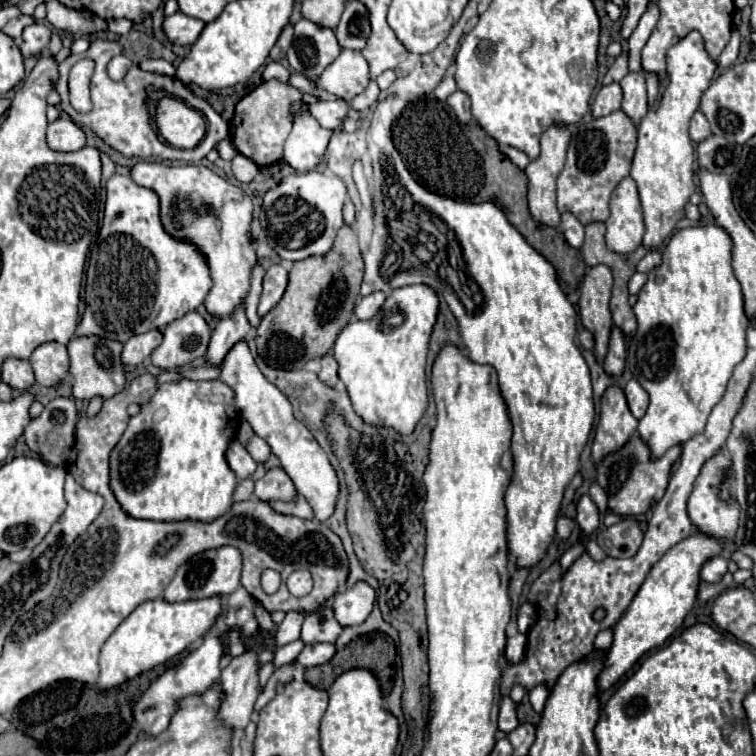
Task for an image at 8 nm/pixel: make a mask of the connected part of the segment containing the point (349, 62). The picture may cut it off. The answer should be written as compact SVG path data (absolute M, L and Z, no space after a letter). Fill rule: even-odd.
M341 49L339 57L325 67L317 79L317 87L351 101L369 83L369 65L361 51Z

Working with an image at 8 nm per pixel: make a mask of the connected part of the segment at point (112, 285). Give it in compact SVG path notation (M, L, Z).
M115 173L107 181L107 201L105 201L105 217L101 231L97 235L95 253L89 255L87 267L87 283L85 283L85 313L81 323L77 325L75 337L97 335L105 339L113 339L119 343L127 343L133 335L145 333L149 329L163 331L165 325L179 319L181 315L195 311L207 291L211 289L211 275L205 255L195 243L173 239L165 227L161 227L159 215L159 195L153 189L141 187L133 183L129 175Z

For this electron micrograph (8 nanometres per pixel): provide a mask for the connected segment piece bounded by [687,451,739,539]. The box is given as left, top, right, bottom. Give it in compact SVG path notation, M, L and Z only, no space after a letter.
M719 451L713 459L709 459L705 463L705 467L703 467L703 471L701 471L701 475L699 475L699 479L695 483L695 489L693 489L691 497L689 497L689 503L687 503L689 517L691 517L693 525L699 531L703 531L707 535L713 535L717 539L731 539L735 535L737 519L739 519L739 507L737 507L735 499L731 499L731 501L719 501L719 497L717 497L717 485L719 485L719 481L729 471L731 471L731 461L729 461L729 457L723 451Z

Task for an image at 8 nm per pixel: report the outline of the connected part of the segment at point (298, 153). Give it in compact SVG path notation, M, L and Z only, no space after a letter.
M303 111L293 121L283 157L297 171L311 171L323 161L329 137L331 131L321 127L309 111Z

